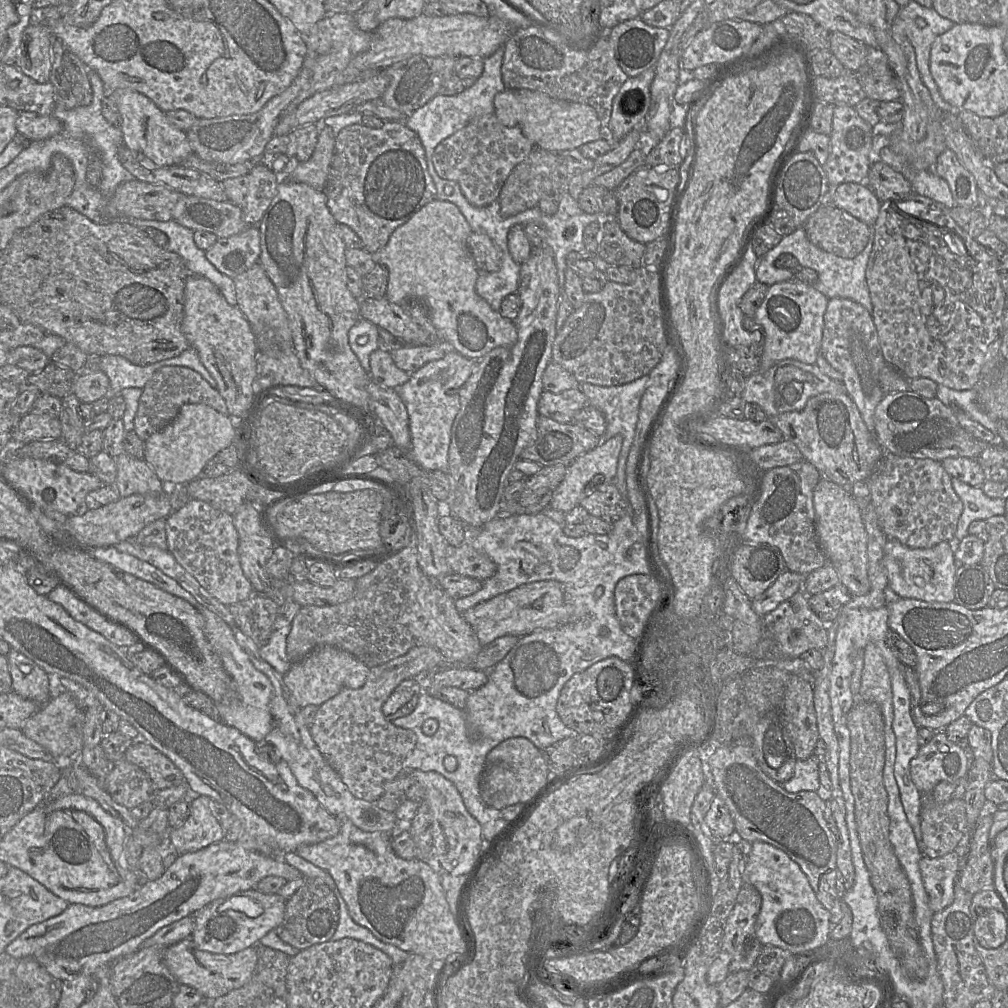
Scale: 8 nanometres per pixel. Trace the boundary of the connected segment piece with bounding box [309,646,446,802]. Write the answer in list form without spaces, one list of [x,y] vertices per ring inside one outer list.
[[[413,647],[402,656],[371,667],[362,687],[343,689],[319,706],[309,726],[311,736],[353,796],[375,802],[384,793],[386,784],[402,773],[403,761],[416,745],[414,731],[396,727],[383,715],[385,701],[404,680],[420,678],[444,664],[444,657],[435,648]]]

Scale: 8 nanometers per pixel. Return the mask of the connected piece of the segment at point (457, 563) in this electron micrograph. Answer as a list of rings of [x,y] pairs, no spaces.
[[[467,543],[459,547],[447,546],[446,562],[451,572],[481,581],[491,578],[497,570],[496,564],[488,556]]]

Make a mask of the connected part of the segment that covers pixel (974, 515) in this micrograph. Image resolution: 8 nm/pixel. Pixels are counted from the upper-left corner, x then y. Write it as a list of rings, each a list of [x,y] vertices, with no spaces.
[[[951,478],[953,489],[961,499],[963,510],[958,520],[957,530],[952,544],[958,544],[968,533],[971,522],[976,520],[986,521],[993,516],[1004,516],[1005,500],[989,498],[982,487],[970,486],[956,478]]]

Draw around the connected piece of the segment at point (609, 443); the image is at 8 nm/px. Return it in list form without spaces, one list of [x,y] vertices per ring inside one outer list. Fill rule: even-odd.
[[[615,435],[607,440],[602,440],[601,443],[594,449],[577,457],[567,466],[566,474],[562,482],[553,492],[549,507],[562,511],[570,512],[575,506],[579,505],[580,501],[586,496],[589,490],[605,490],[612,483],[617,471],[618,458],[620,455],[623,437]],[[596,474],[604,476],[602,484],[591,487],[590,482]]]

